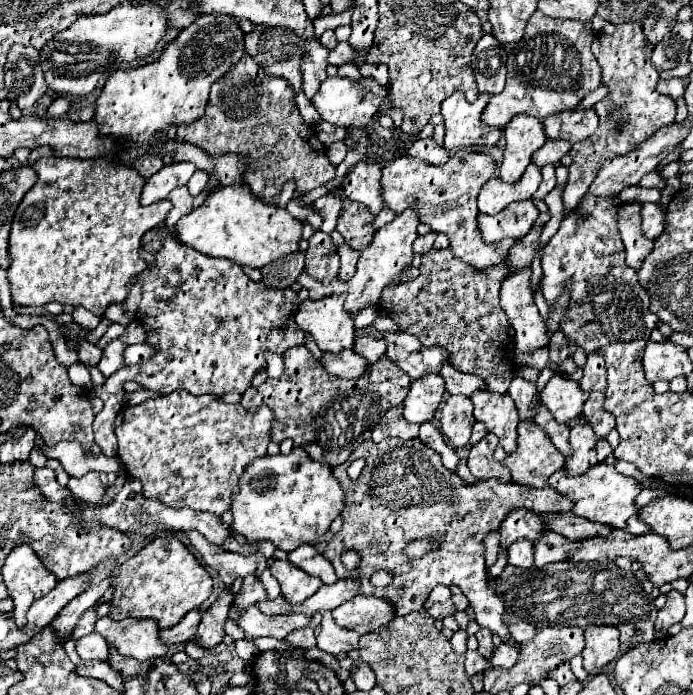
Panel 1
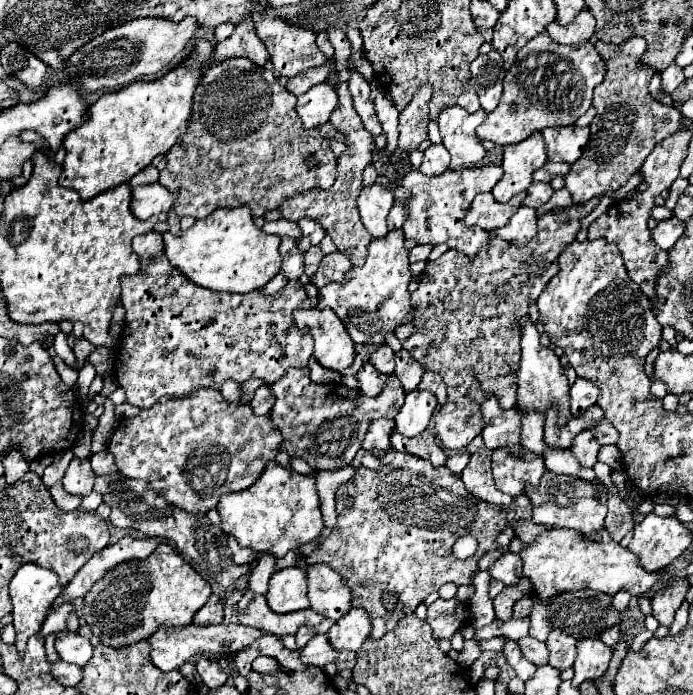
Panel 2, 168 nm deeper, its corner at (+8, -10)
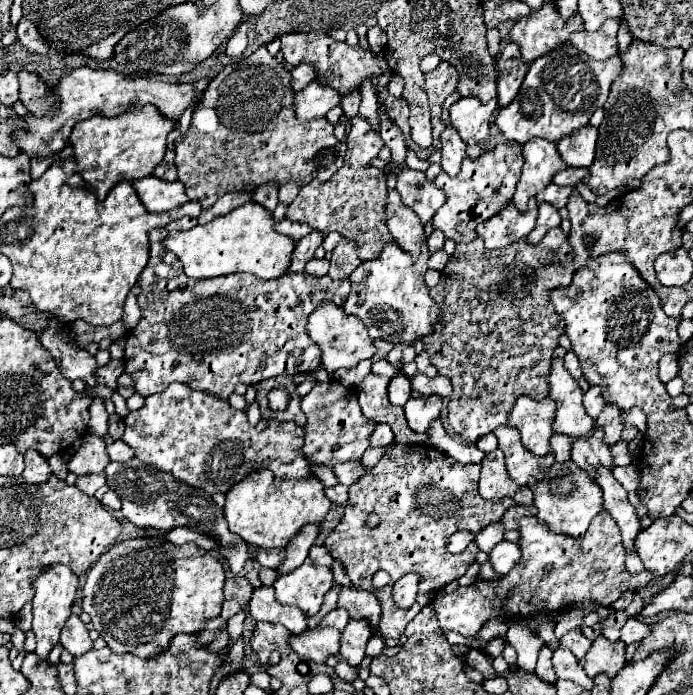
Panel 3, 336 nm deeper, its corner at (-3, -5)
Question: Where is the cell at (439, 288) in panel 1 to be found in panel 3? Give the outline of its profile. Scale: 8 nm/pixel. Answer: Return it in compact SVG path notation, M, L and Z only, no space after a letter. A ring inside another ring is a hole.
M553 228L539 244L529 244L525 242L523 238L513 242L511 246L503 248L503 250L487 250L483 246L483 240L481 238L475 238L473 242L469 244L457 244L455 252L451 254L447 266L443 268L441 272L441 282L431 288L431 298L437 302L437 306L441 308L441 316L437 320L437 324L433 326L433 332L423 336L423 346L425 346L425 352L429 354L431 358L431 364L451 380L453 384L453 394L447 402L447 408L449 408L449 424L451 428L455 430L455 434L459 434L465 442L477 442L481 436L493 432L497 426L505 424L507 422L507 410L511 410L515 398L523 396L526 394L535 399L535 394L537 398L545 398L547 396L547 370L549 370L549 362L551 362L551 354L555 350L555 346L559 346L559 334L563 334L563 320L559 318L559 314L555 314L553 310L553 304L549 300L549 294L551 290L559 288L559 286L567 286L573 278L573 272L575 272L575 266L573 266L573 248L571 248L571 242L567 238L567 234L561 230L561 228Z

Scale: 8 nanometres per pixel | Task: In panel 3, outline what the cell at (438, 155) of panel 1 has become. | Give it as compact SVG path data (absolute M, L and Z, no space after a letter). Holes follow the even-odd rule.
M447 126L441 132L441 166L443 172L455 176L461 168L461 160L465 158L465 142L459 138L453 126Z

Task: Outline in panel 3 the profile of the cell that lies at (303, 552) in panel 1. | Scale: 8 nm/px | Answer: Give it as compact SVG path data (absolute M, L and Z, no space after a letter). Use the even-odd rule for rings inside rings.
M341 586L337 608L345 608L351 618L367 618L371 622L371 628L375 630L381 614L381 606L373 592L355 588L355 586Z

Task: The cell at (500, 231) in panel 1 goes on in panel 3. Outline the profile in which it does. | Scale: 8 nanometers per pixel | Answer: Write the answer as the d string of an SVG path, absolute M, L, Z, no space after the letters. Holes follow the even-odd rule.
M547 202L539 204L539 216L537 216L535 228L533 228L531 234L529 234L529 244L541 242L541 238L543 238L549 230L553 230L555 226L559 226L559 222L561 222L561 218L559 218L559 212L557 212L555 206L551 206L551 204L547 204Z

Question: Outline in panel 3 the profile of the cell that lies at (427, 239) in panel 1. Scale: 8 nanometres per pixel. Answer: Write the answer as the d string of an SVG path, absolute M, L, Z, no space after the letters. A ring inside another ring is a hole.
M433 230L433 234L427 238L427 246L429 246L429 252L435 254L437 250L441 250L445 244L445 236L441 230Z

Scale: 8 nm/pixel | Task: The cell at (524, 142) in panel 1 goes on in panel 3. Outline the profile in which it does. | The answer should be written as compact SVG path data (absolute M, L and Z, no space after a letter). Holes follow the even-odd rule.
M531 138L523 144L523 172L513 194L513 204L517 210L527 210L527 200L535 196L543 186L547 186L555 172L567 168L561 160L557 146L543 138Z

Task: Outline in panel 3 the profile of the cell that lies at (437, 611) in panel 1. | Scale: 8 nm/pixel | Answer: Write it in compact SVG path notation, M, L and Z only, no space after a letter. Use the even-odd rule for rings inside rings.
M605 510L595 516L583 542L567 534L557 534L549 530L537 518L521 518L519 532L519 546L523 558L509 574L501 578L501 582L477 580L467 588L459 586L451 594L437 596L433 608L443 632L453 630L469 638L475 636L489 618L511 618L515 614L527 618L541 610L559 612L567 604L583 600L595 600L603 606L611 606L623 592L639 590L647 586L653 578L653 574L647 570L643 570L641 574L627 572L626 550L622 544L619 526Z

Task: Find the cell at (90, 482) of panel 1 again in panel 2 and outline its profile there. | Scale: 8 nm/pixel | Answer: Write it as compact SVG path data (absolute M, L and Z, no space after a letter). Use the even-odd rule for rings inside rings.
M74 457L66 469L66 475L62 479L64 483L64 489L72 495L88 495L92 491L92 485L94 485L94 471L90 467L90 461L88 459L78 459Z

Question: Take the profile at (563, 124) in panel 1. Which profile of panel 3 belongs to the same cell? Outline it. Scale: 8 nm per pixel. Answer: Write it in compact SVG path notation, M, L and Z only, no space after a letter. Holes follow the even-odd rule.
M587 124L563 136L557 142L557 150L567 166L589 168L595 156L595 144L597 144L597 128Z

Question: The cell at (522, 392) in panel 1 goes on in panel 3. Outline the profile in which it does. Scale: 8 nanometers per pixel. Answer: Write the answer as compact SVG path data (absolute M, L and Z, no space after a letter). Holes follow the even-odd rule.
M553 434L551 436L551 452L555 454L555 462L565 462L571 456L571 438L563 434Z

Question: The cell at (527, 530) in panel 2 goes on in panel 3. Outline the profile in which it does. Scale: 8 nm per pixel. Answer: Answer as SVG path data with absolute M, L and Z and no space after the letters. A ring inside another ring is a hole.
M511 506L507 514L503 516L503 524L507 530L519 528L519 518L523 516L535 516L535 506Z

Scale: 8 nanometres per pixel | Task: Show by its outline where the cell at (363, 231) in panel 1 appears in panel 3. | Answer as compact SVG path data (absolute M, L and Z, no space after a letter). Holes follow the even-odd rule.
M353 116L351 128L347 134L347 154L343 168L327 182L309 182L299 190L295 200L289 204L285 218L291 222L305 222L311 228L317 228L323 234L339 232L347 240L353 240L359 248L361 260L377 258L385 242L391 240L391 234L385 226L385 172L373 168L369 162L383 148L383 140L371 128L367 118Z

